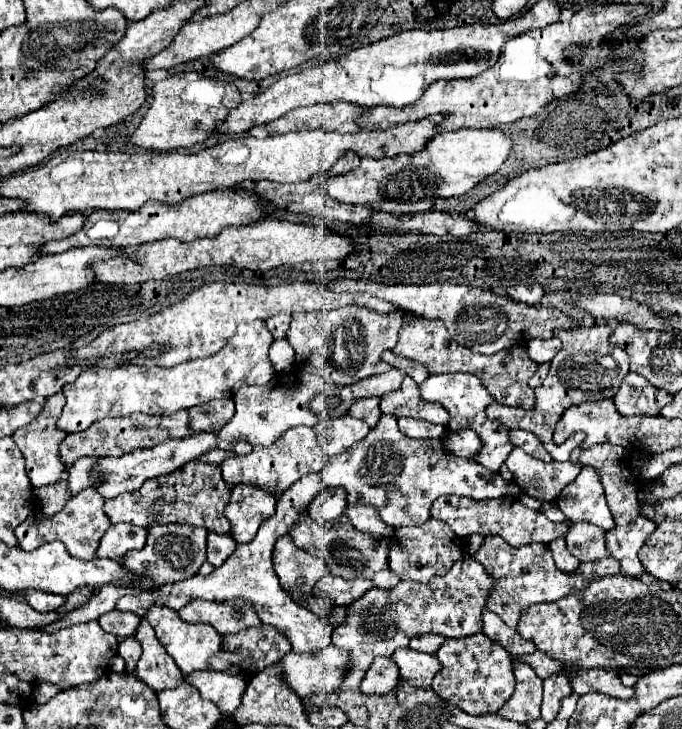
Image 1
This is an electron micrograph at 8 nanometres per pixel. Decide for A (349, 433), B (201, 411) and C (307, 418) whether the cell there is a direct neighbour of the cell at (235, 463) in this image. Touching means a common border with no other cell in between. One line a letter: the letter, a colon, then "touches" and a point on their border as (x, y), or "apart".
A: touches (319, 442)
B: apart
C: touches (283, 434)

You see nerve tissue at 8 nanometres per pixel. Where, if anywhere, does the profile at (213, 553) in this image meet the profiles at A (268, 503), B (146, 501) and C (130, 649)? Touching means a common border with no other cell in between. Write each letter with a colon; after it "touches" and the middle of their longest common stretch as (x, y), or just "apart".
A: touches (233, 539)
B: touches (219, 534)
C: apart

